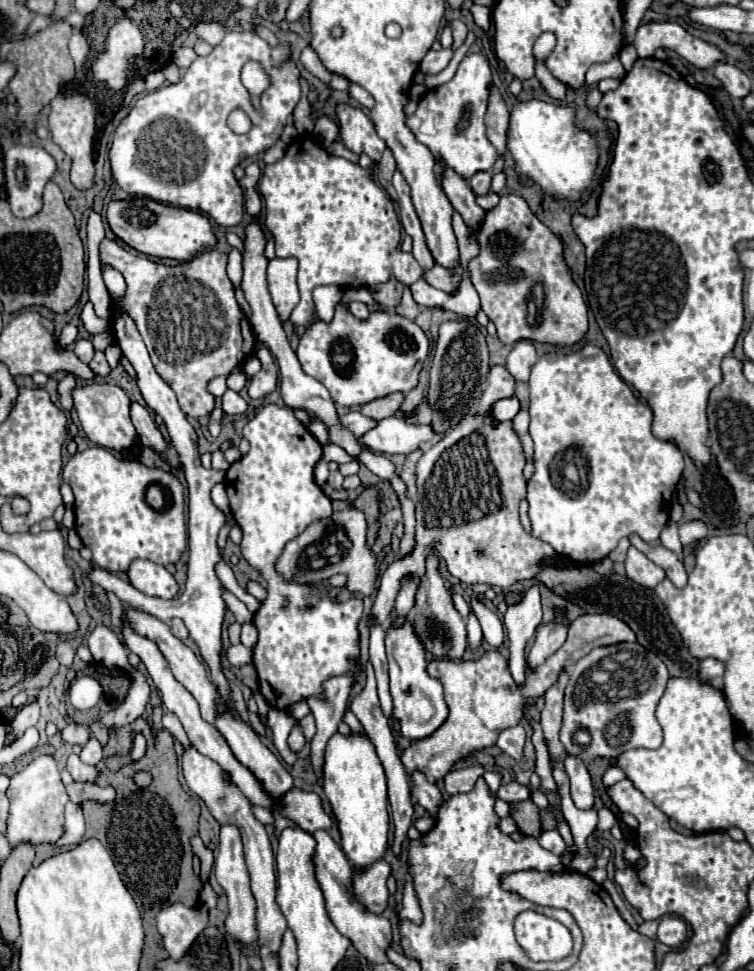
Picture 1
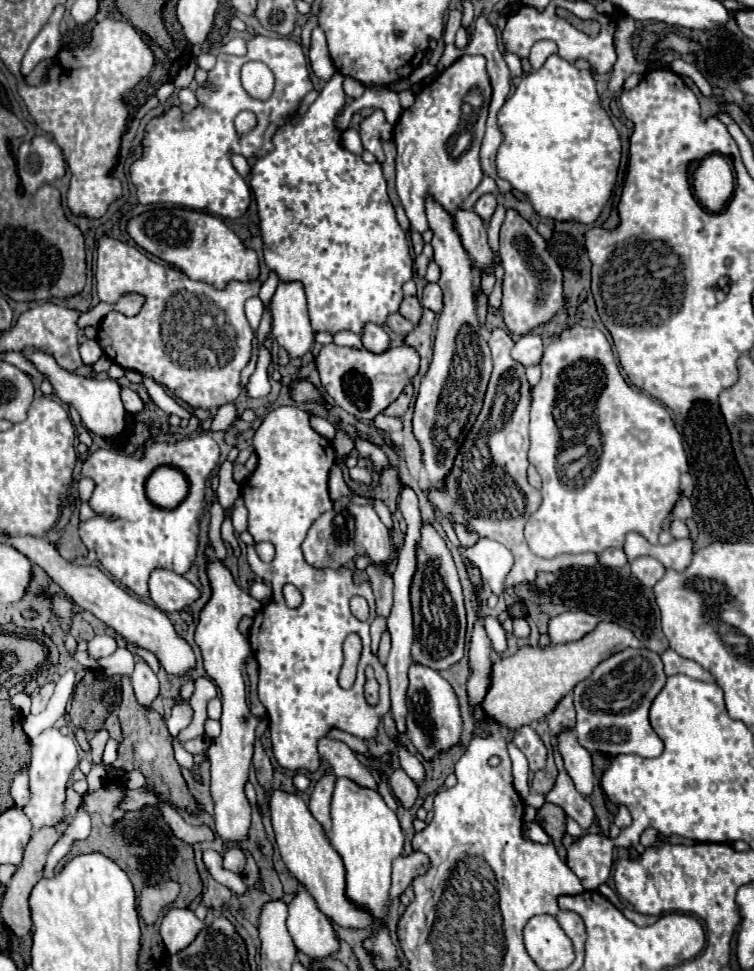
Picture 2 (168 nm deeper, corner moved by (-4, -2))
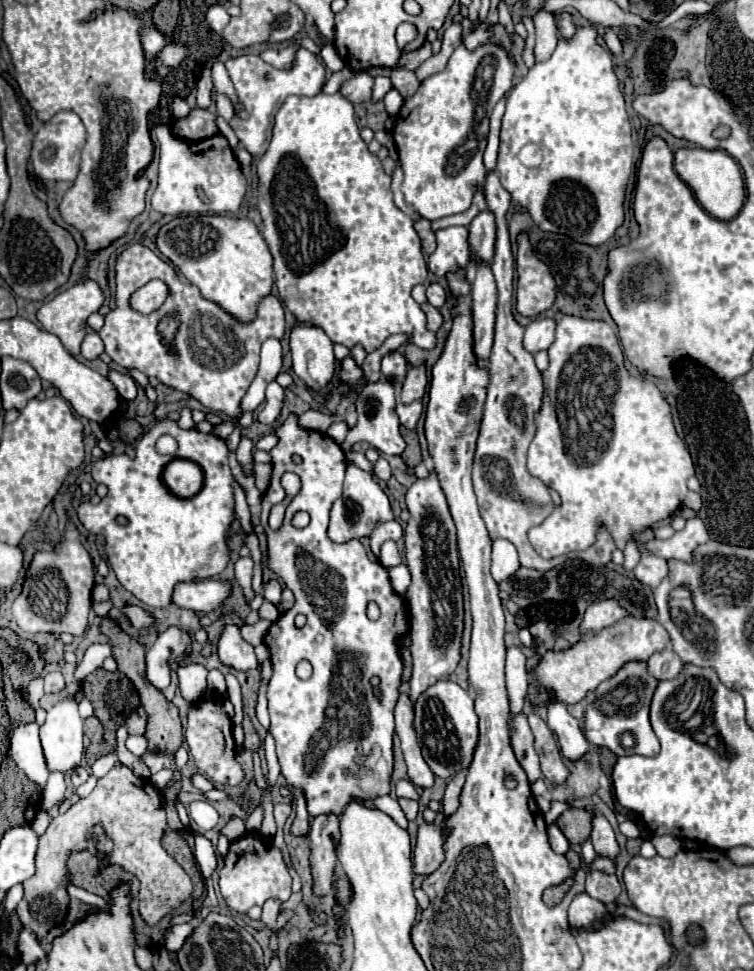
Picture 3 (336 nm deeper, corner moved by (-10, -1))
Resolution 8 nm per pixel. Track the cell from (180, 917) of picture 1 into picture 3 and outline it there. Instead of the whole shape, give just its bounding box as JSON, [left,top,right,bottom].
[164,924,194,952]

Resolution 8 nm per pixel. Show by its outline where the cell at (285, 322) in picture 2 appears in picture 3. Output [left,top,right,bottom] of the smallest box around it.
[290,324,336,398]

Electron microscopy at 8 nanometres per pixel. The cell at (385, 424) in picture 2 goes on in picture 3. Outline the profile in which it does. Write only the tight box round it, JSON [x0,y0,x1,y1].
[396,400,424,430]

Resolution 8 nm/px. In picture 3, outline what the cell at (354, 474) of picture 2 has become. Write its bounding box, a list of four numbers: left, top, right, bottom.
[374,456,392,482]

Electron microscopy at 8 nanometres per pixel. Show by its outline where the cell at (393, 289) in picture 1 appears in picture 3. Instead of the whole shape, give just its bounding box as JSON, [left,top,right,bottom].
[422,304,444,332]

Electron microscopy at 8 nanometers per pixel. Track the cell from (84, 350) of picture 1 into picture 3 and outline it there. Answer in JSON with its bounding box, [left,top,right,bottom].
[82,332,104,360]

